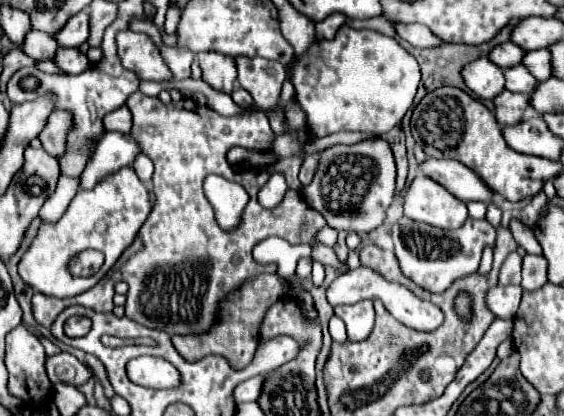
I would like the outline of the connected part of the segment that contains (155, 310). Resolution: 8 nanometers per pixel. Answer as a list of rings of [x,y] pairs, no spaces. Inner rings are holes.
[[[135,92],[127,98],[127,108],[133,114],[133,128],[131,136],[141,146],[141,152],[149,156],[155,164],[153,174],[153,194],[155,204],[145,220],[145,224],[139,230],[139,238],[143,240],[143,246],[139,252],[135,252],[123,266],[117,270],[117,276],[129,284],[127,290],[127,302],[125,302],[125,316],[145,324],[149,328],[159,328],[169,334],[193,334],[193,332],[207,332],[213,324],[217,302],[225,298],[233,288],[241,286],[243,282],[255,278],[263,272],[277,272],[277,264],[261,266],[253,260],[251,250],[255,244],[269,236],[279,236],[287,240],[289,244],[309,244],[312,246],[312,259],[321,262],[324,266],[330,265],[339,270],[340,273],[347,273],[349,268],[341,264],[333,248],[323,246],[315,239],[315,232],[325,226],[325,218],[317,214],[317,210],[309,208],[309,204],[303,200],[303,196],[297,190],[287,190],[285,198],[279,206],[267,210],[257,202],[257,192],[267,184],[271,178],[269,170],[231,170],[227,164],[227,150],[232,147],[244,147],[257,152],[271,152],[275,136],[269,118],[265,114],[237,114],[237,116],[219,116],[209,106],[199,106],[193,98],[181,98],[179,102],[163,104],[159,98],[145,96],[141,92]],[[209,174],[219,174],[227,180],[233,180],[241,184],[249,194],[249,204],[245,212],[241,214],[241,222],[233,230],[223,230],[215,220],[215,210],[211,208],[209,200],[203,194],[203,180]]]

